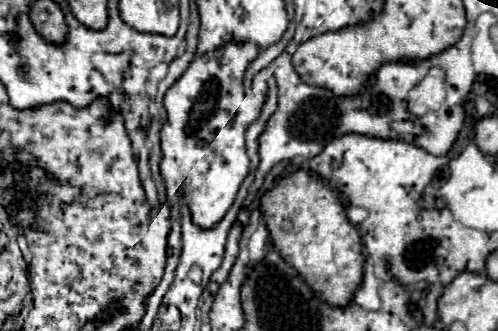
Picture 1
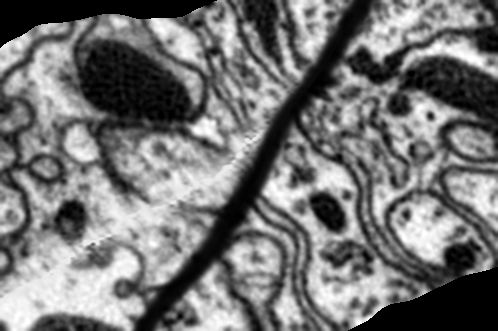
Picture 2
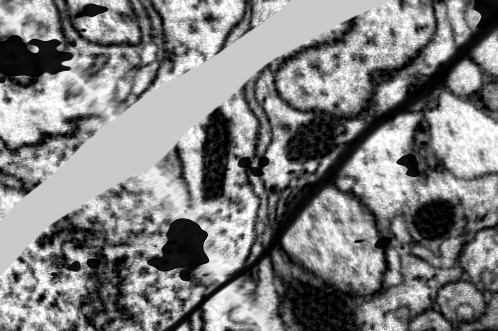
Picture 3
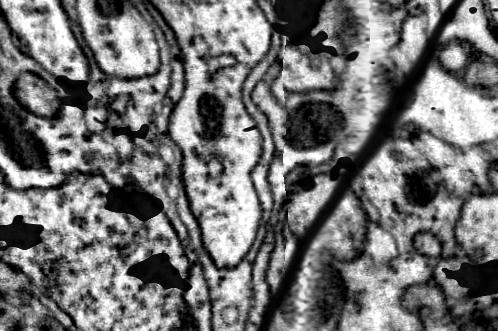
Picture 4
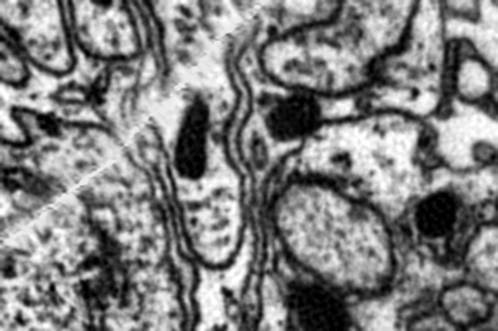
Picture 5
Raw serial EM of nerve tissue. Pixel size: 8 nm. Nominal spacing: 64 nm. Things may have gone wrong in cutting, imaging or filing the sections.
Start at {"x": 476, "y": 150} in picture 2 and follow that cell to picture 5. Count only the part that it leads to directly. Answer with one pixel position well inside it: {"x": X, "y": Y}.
{"x": 5, "y": 63}

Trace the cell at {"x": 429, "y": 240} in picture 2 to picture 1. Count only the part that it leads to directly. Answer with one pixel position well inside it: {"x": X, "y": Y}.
{"x": 149, "y": 3}

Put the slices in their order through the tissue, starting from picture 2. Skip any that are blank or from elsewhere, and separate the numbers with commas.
2, 4, 1, 3, 5

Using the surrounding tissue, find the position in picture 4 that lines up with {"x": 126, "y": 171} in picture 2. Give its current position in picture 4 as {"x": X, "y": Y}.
{"x": 352, "y": 208}

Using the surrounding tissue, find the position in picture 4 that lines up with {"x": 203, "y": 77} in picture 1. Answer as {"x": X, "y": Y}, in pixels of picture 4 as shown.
{"x": 200, "y": 105}

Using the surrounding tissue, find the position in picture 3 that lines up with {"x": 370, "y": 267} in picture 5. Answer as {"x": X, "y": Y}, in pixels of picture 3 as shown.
{"x": 367, "y": 272}

